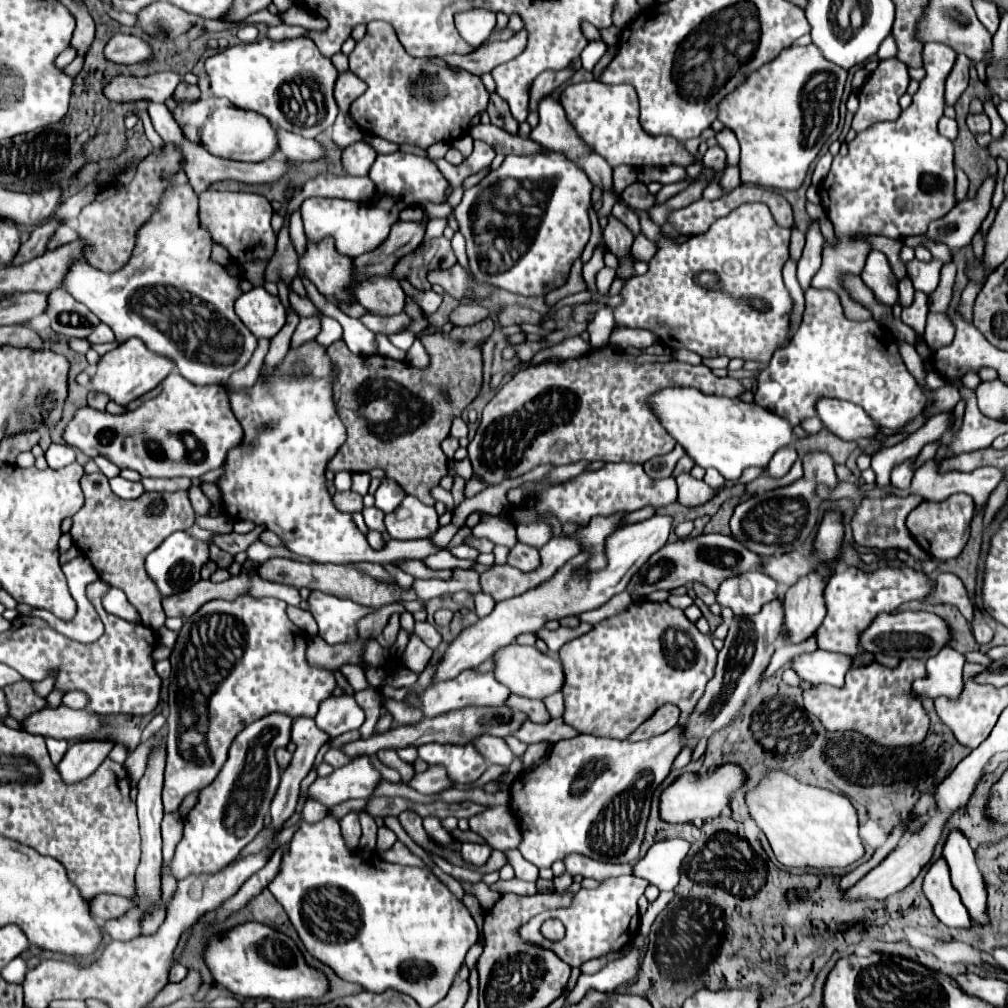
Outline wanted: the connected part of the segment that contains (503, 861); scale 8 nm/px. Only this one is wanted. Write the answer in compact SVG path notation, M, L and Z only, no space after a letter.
M493 851L491 859L487 861L487 865L483 865L483 867L479 867L479 869L475 869L475 871L481 871L481 873L491 873L491 871L501 869L503 865L507 865L507 857L505 857L505 853L503 853L503 851Z

